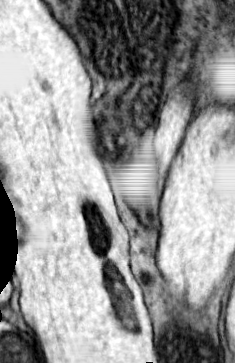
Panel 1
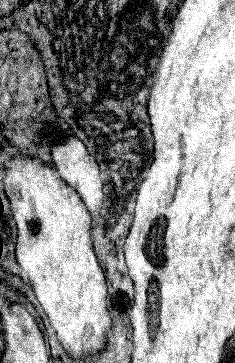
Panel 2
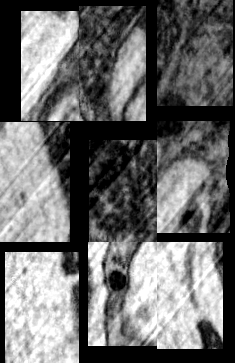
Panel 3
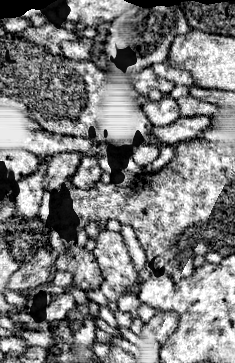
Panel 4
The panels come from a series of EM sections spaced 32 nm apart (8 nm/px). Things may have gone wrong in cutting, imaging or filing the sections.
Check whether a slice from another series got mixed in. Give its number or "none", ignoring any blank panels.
4

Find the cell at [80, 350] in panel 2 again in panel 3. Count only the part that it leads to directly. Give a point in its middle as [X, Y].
[39, 23]

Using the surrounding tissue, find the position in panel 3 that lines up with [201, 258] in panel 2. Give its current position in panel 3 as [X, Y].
[23, 263]

